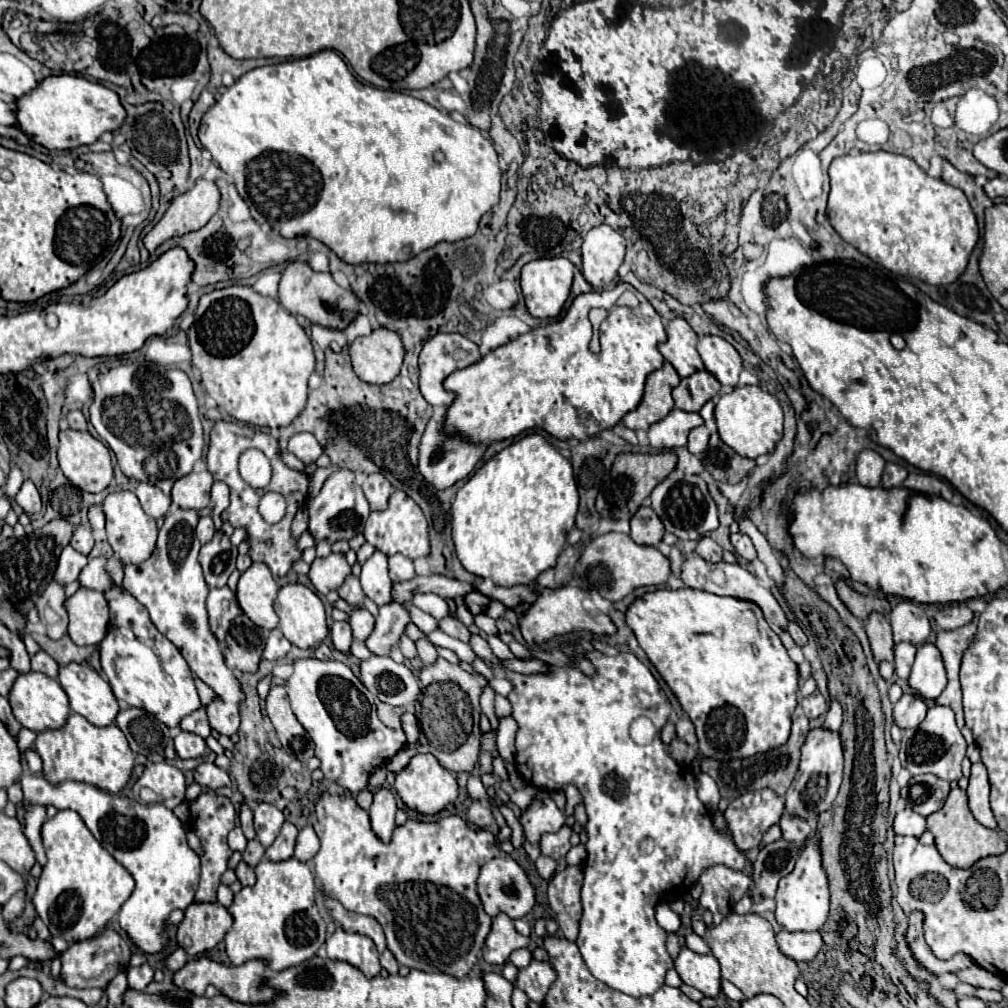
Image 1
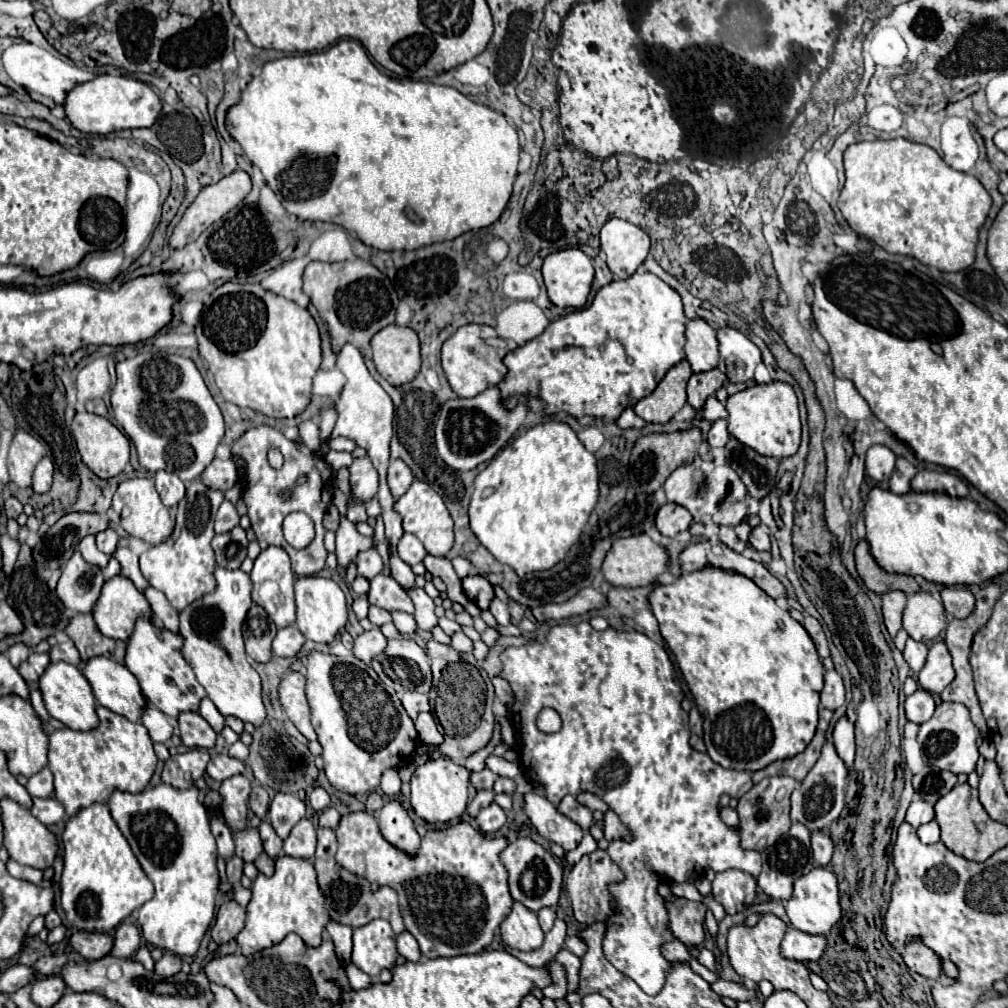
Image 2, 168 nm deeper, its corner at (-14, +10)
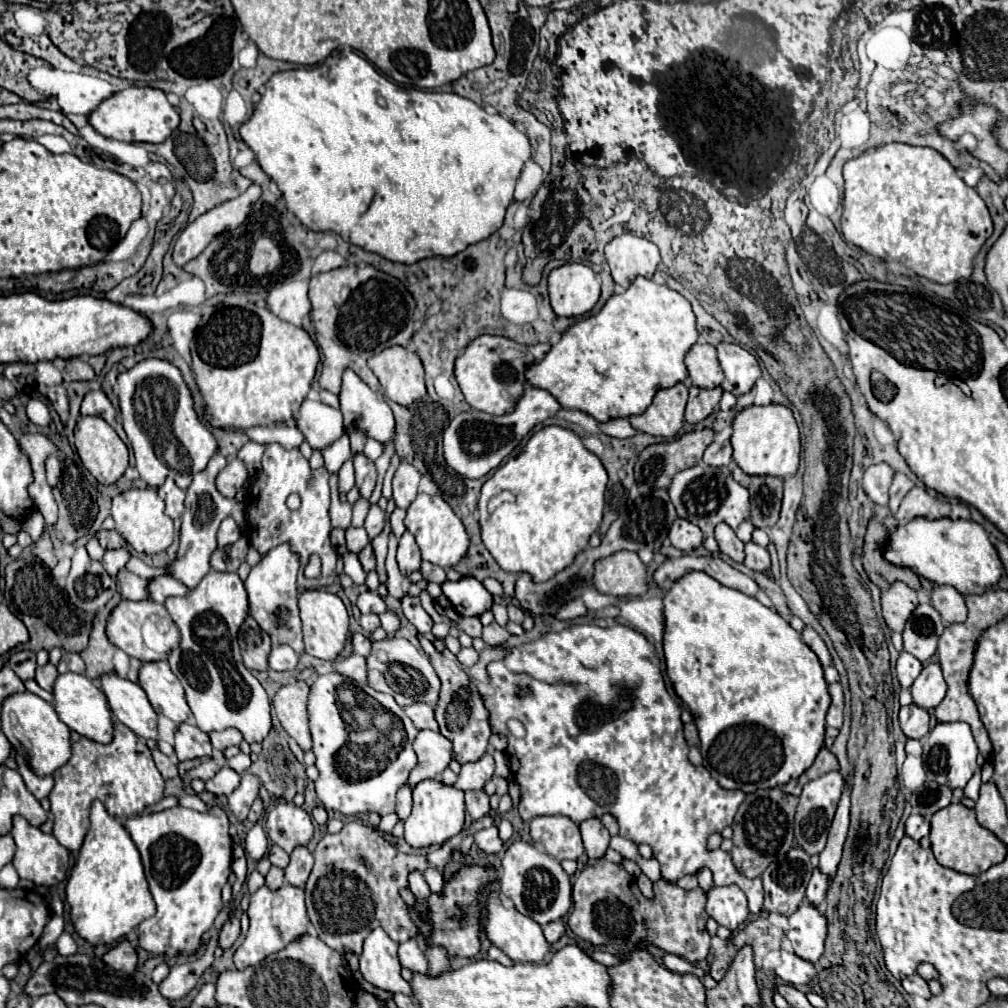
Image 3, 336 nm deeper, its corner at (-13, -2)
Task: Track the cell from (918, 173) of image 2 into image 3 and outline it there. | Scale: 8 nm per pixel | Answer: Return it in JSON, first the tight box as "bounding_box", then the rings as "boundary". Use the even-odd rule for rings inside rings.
{"bounding_box":[841,144,993,284],"boundary":[[[885,144],[849,160],[845,164],[843,176],[845,198],[841,232],[847,242],[859,246],[871,256],[897,260],[911,268],[917,276],[937,284],[949,284],[971,276],[971,260],[991,236],[993,222],[975,188],[969,188],[939,152],[931,148],[915,148],[909,144]]]}

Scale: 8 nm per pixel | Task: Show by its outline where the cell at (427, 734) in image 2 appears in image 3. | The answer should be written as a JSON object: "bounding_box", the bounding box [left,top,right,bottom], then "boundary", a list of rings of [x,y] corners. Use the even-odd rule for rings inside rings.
{"bounding_box":[409,730,451,788],"boundary":[[[419,730],[413,750],[417,754],[417,766],[409,774],[411,788],[425,778],[437,778],[451,762],[451,742],[433,730]]]}

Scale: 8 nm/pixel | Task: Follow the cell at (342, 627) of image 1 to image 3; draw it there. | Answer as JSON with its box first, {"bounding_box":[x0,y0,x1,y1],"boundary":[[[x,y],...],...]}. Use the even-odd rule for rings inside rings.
{"bounding_box":[357,590,387,614],"boundary":[[[361,590],[357,598],[357,608],[361,610],[361,614],[381,614],[387,610],[383,598],[377,592],[369,592],[369,590]]]}

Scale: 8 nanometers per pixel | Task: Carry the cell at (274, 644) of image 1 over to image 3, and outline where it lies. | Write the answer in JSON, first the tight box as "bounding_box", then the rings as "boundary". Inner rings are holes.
{"bounding_box":[269,646,299,670],"boundary":[[[275,646],[269,654],[271,670],[295,670],[299,662],[299,654],[291,646]]]}

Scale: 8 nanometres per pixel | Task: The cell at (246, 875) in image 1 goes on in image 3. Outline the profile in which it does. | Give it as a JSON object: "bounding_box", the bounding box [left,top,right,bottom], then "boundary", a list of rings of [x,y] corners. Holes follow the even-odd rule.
{"bounding_box":[265,866,285,890],"boundary":[[[271,866],[271,870],[267,872],[267,876],[265,876],[267,880],[265,880],[265,884],[271,888],[271,890],[277,890],[277,888],[281,888],[283,886],[283,882],[285,882],[285,878],[283,878],[283,870],[281,868],[275,868],[275,866]]]}

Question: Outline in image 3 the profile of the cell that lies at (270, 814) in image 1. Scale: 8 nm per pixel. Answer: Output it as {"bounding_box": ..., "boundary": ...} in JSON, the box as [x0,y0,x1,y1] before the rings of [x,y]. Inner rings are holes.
{"bounding_box":[265,802,313,854],"boundary":[[[281,802],[267,814],[265,830],[273,844],[291,854],[295,846],[305,846],[311,840],[313,820],[293,802]]]}

